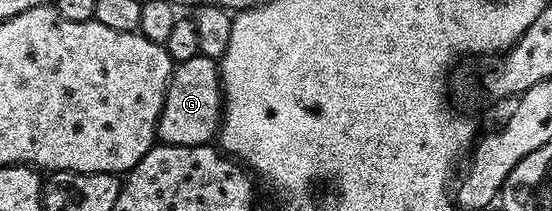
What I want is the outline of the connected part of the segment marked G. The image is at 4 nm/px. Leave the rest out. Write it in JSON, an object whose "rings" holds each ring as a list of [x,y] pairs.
{"rings":[[[199,53],[188,61],[174,63],[158,118],[157,142],[189,147],[210,143],[213,135],[215,138],[219,134],[224,122],[223,84],[219,60],[209,59],[207,55]]]}

